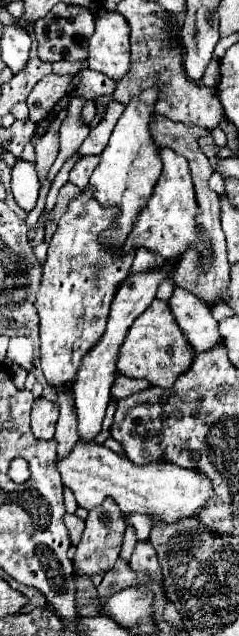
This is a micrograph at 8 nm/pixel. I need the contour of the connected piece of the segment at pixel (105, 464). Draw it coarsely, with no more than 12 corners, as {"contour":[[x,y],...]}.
{"contour":[[95,442],[57,462],[77,504],[107,496],[123,516],[193,516],[207,476],[169,462],[135,466]]}

